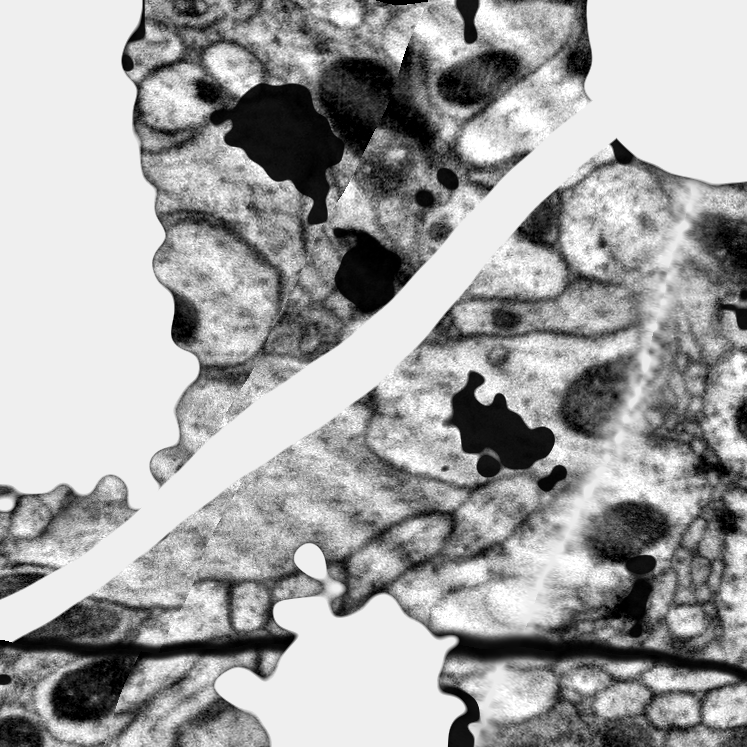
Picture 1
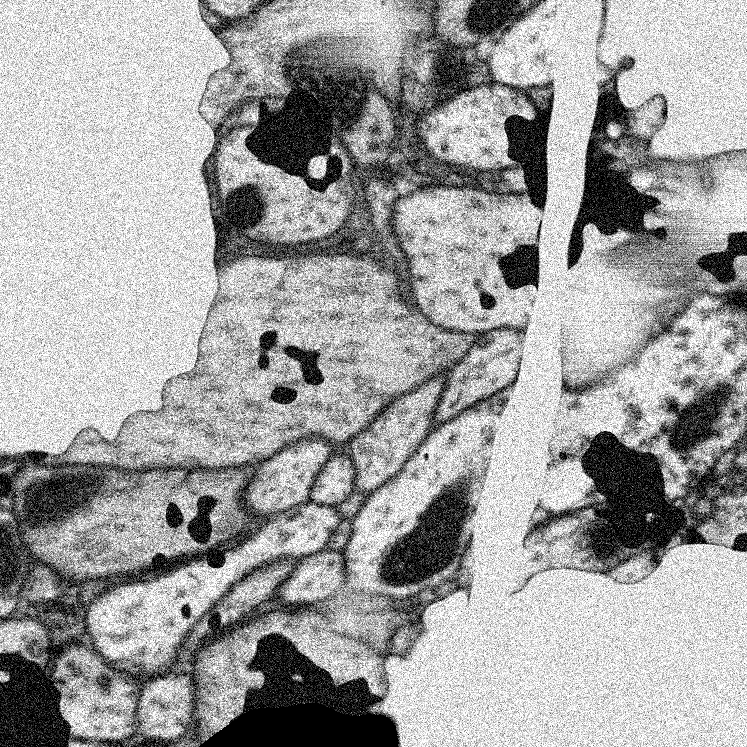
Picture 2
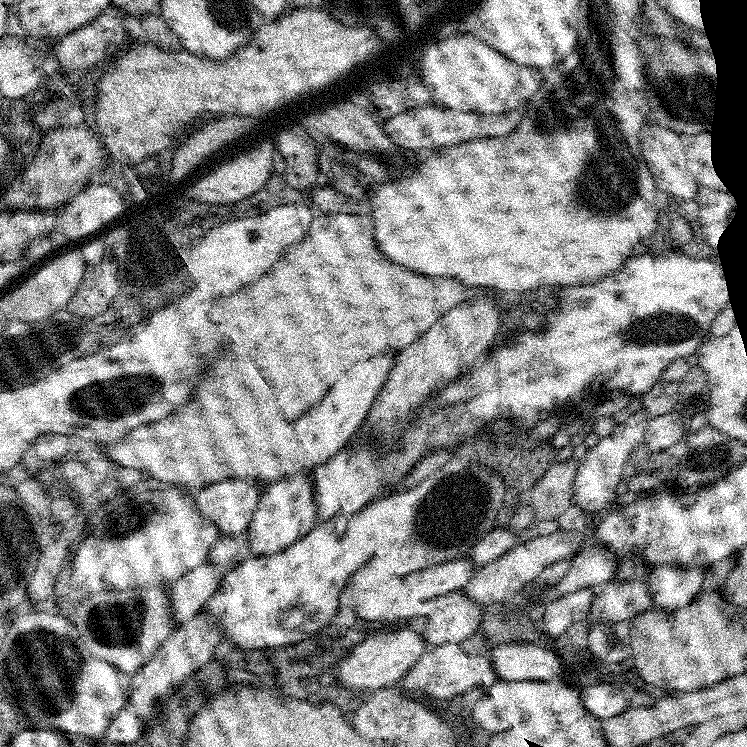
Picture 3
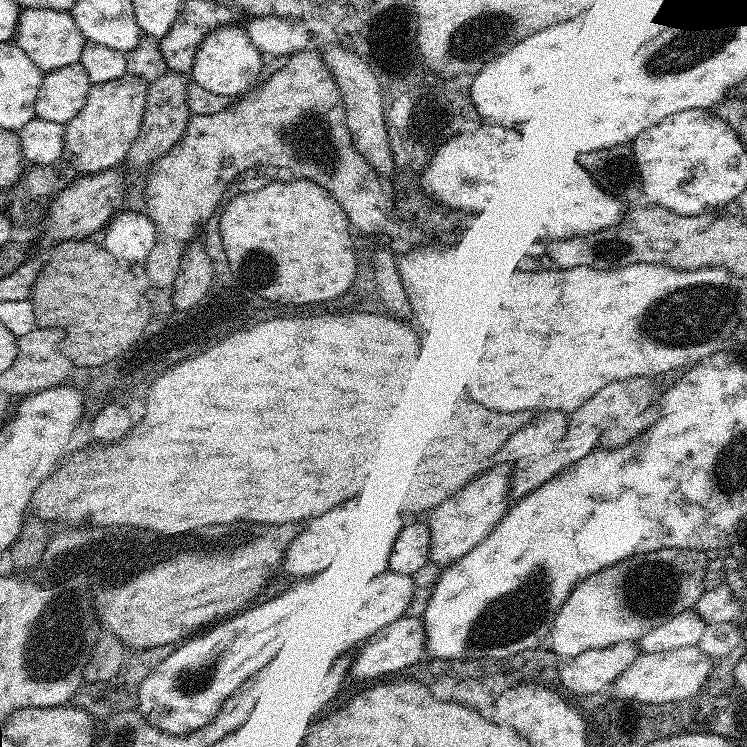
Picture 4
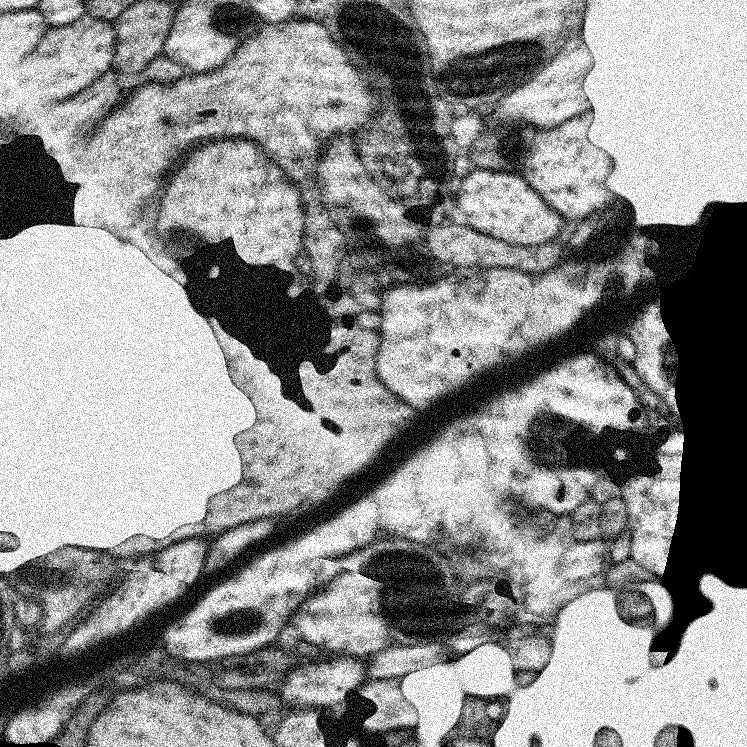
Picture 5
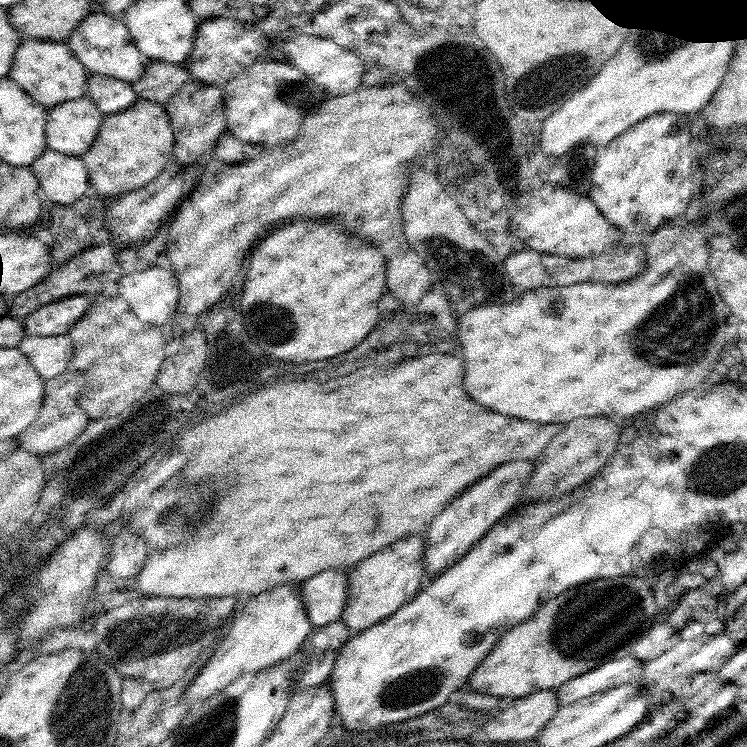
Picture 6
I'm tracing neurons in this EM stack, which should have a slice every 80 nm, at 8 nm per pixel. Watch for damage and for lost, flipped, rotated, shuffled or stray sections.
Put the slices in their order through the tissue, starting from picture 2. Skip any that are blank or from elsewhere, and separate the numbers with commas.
2, 4, 1, 6, 5, 3

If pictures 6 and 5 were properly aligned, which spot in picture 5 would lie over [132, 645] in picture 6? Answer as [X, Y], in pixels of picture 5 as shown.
[27, 574]

